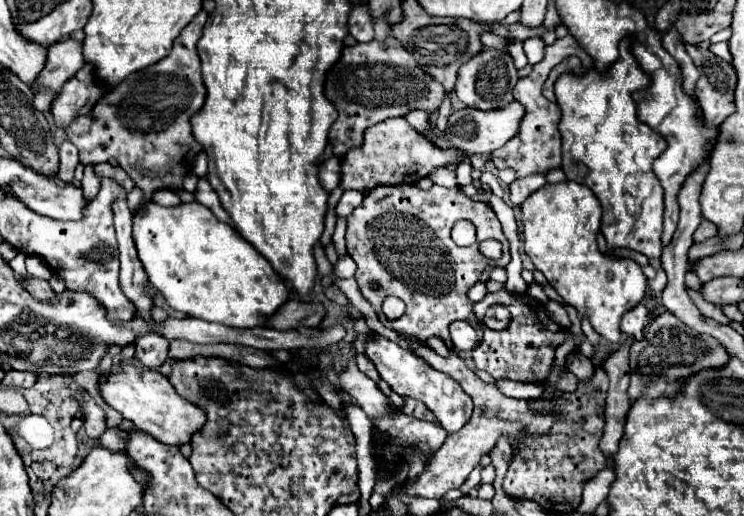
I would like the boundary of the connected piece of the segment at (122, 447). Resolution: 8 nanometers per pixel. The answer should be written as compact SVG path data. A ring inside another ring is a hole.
M108 428L102 438L100 444L104 448L108 448L110 452L126 452L126 440L128 440L128 432L122 428Z

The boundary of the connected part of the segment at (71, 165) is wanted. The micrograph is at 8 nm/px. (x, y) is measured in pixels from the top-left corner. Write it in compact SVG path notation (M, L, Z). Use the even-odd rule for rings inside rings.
M64 140L60 144L60 170L58 170L58 178L72 182L74 178L74 170L78 166L78 148L74 148L74 144L70 140Z

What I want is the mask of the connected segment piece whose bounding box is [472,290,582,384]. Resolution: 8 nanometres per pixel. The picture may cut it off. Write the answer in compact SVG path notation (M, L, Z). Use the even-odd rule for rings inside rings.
M508 290L486 294L484 300L474 304L474 314L476 314L476 320L478 320L484 334L482 334L480 342L478 342L478 346L472 350L472 360L474 360L476 368L486 370L494 378L508 378L508 380L514 380L514 382L546 384L548 376L550 376L550 370L554 366L556 348L566 340L572 340L576 350L580 350L580 344L582 344L580 336L574 336L570 332L570 328L564 328L564 326L556 324L548 316L544 304L530 298L528 294L510 294ZM492 304L502 304L502 306L506 306L510 310L512 322L510 322L510 326L506 330L494 332L494 330L488 330L482 324L486 308L490 308Z

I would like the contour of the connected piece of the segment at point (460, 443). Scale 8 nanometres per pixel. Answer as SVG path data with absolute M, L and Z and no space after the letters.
M400 334L404 340L408 340L408 344L414 348L414 352L424 358L432 368L452 376L454 380L462 382L462 388L472 396L474 400L474 414L472 418L478 418L478 424L472 420L468 422L460 432L456 434L448 434L446 442L442 444L442 448L432 456L428 468L424 470L424 474L418 478L418 482L414 484L404 484L404 492L410 496L422 496L422 498L442 498L448 490L452 488L460 488L466 482L470 472L476 468L476 464L480 462L480 458L488 452L492 452L492 448L496 446L500 436L506 436L508 442L512 446L516 446L522 438L522 432L532 434L532 436L544 436L550 432L552 424L554 424L554 412L552 410L544 410L544 408L532 408L532 404L528 400L516 400L516 398L508 398L504 396L494 384L484 384L466 364L464 360L450 350L448 356L440 356L436 354L432 348L428 348L426 344L420 344L414 336L406 336Z

